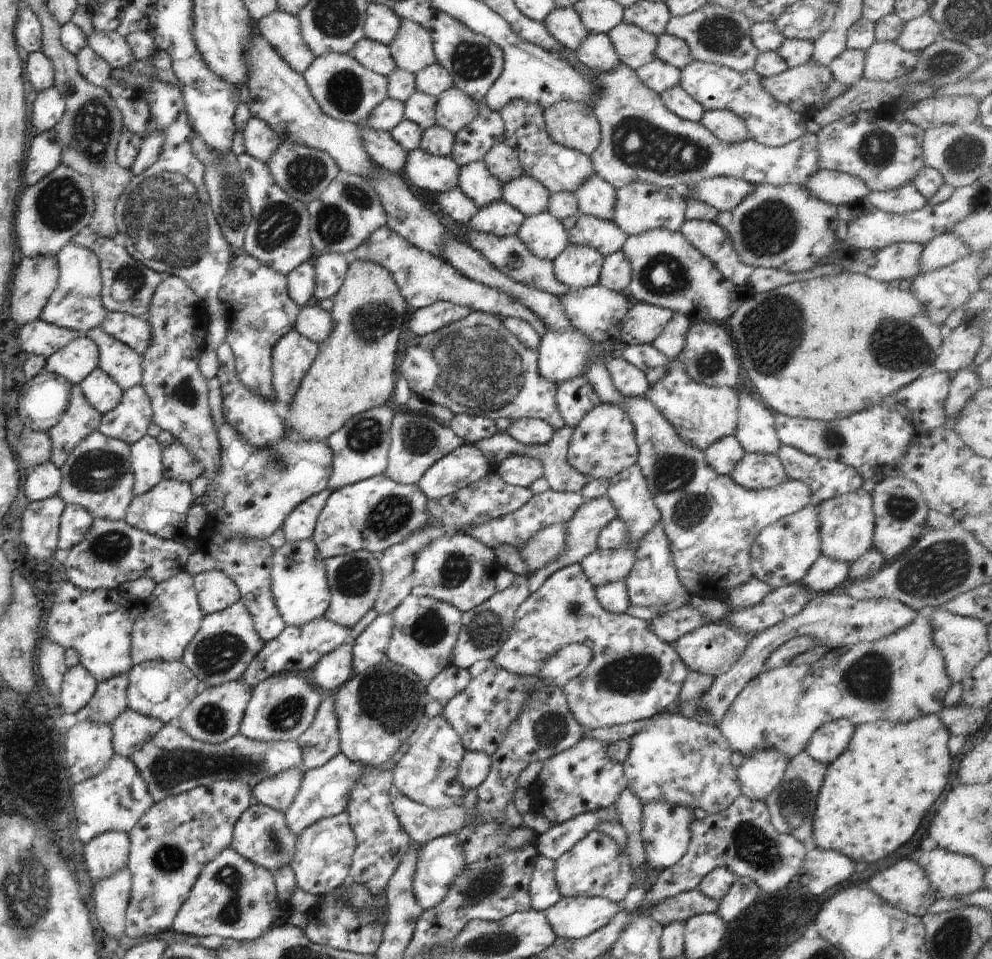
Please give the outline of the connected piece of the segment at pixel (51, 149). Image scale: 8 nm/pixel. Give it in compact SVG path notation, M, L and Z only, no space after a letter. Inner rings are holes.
M51 129L47 132L38 134L28 148L28 158L24 166L24 182L28 186L38 184L42 178L47 178L61 166L62 144L56 138L56 130Z

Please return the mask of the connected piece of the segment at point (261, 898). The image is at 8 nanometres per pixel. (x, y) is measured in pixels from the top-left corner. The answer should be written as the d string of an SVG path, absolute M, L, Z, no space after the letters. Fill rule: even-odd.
M228 847L204 865L170 929L188 936L220 936L222 939L249 941L286 924L287 908L288 905L277 897L272 872Z

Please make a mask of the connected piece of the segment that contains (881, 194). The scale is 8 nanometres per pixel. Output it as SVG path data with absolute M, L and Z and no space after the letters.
M909 184L890 191L872 191L866 201L883 212L906 214L927 206L926 198Z

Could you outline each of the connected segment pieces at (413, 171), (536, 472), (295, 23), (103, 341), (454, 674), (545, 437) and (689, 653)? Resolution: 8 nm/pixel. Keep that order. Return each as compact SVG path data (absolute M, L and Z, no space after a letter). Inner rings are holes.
M420 148L406 154L405 179L414 187L436 194L458 186L460 167L450 156L433 156Z
M512 455L493 466L496 474L508 485L530 487L544 477L542 464L536 458Z
M277 9L260 18L257 28L264 39L268 40L268 45L296 73L304 73L314 58L317 58L304 44L300 34L300 22L296 16Z
M95 327L85 334L98 348L98 367L108 374L123 390L138 386L142 381L143 357L116 340L104 330Z
M446 666L432 681L427 684L427 694L432 696L436 702L447 704L468 687L472 680L470 672L456 666Z
M524 418L514 420L506 433L524 445L544 445L552 441L555 430L548 422L539 419Z
M723 622L711 623L678 638L676 642L672 642L672 648L689 671L710 675L716 679L736 664L736 660L744 654L750 640L750 636L744 636L737 627L732 628Z

